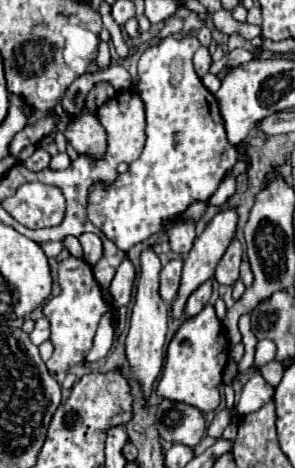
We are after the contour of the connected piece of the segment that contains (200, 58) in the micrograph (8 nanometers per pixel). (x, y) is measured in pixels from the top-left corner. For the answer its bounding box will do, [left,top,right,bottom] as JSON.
[193,48,211,78]

